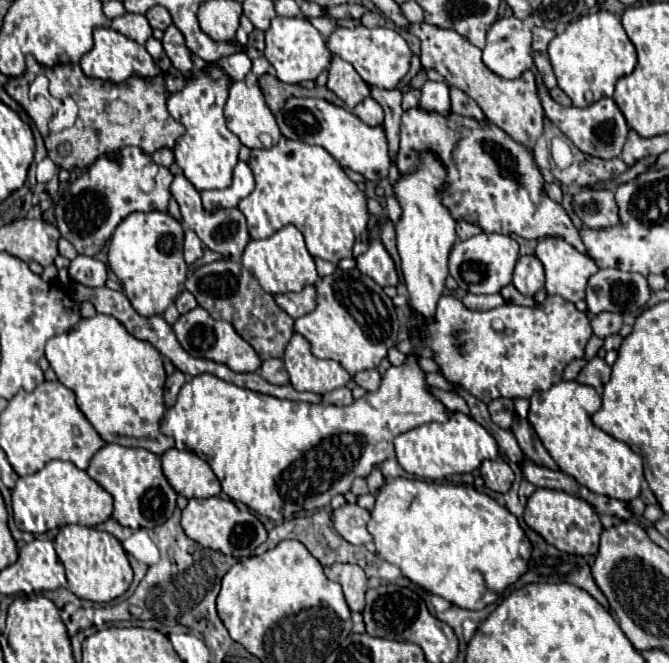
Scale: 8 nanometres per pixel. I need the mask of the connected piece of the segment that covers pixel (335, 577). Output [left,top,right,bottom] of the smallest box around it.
[327,563,367,611]

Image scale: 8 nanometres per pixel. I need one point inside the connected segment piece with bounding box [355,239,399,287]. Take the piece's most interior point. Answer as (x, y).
(375, 262)

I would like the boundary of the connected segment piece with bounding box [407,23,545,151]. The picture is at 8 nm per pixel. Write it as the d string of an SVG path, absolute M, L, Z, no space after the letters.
M410 23L407 29L421 39L421 65L425 69L439 71L451 87L465 91L485 113L485 117L503 129L513 141L525 145L529 151L535 149L537 139L543 135L543 107L537 93L533 71L525 71L519 79L501 79L485 67L481 61L481 49L467 43L459 33L431 27L427 23Z

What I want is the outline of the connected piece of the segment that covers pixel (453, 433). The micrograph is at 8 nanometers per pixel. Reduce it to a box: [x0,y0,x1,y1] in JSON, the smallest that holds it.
[395,413,499,479]

